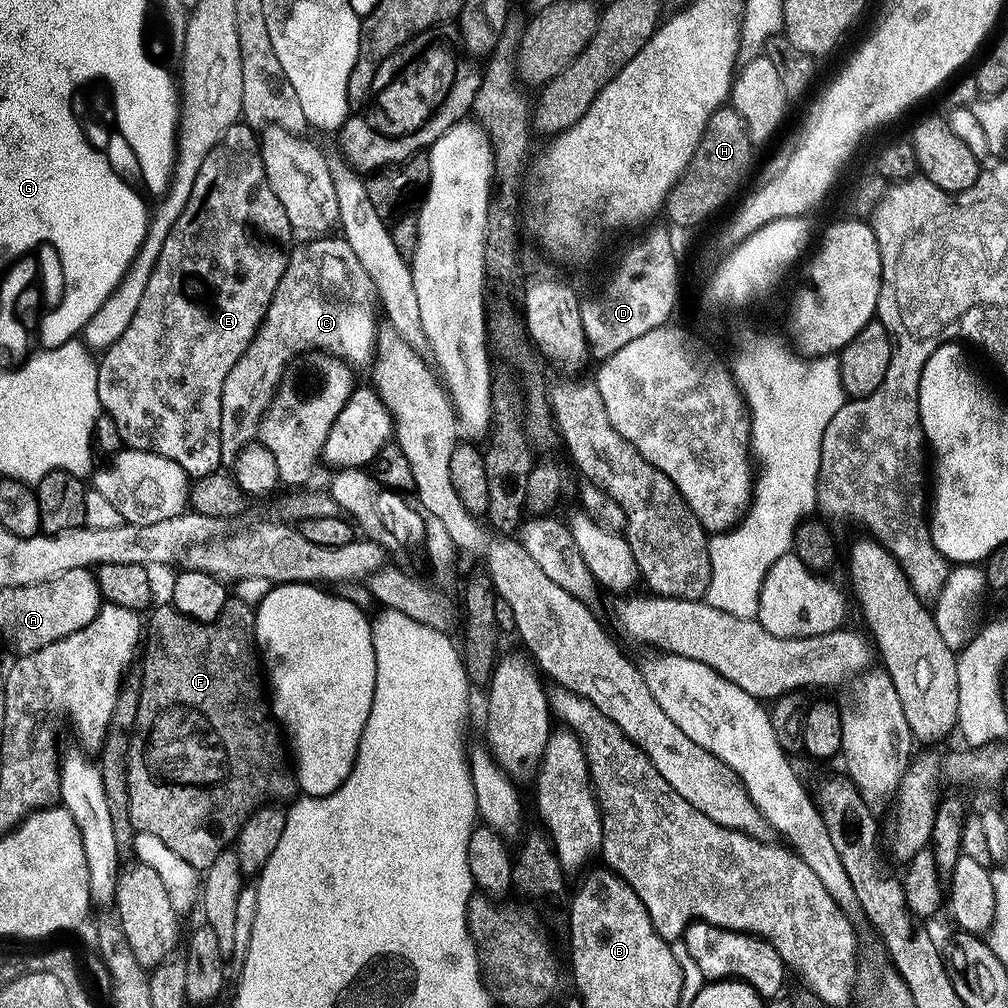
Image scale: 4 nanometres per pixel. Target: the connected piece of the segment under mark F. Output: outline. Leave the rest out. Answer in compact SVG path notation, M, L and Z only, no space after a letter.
M230 598L224 609L218 614L218 618L214 618L210 622L202 622L182 614L177 608L172 607L171 603L158 604L146 616L146 639L142 644L144 672L139 673L140 701L138 702L136 722L132 729L132 737L128 743L130 818L136 832L154 834L154 838L166 842L166 846L170 846L170 850L174 850L174 854L178 854L178 858L182 858L182 862L186 862L198 870L207 870L214 862L214 858L218 858L218 854L229 851L230 845L242 830L246 818L250 818L250 814L254 814L254 810L259 808L261 804L291 802L297 799L296 774L290 763L285 741L284 744L280 741L282 732L273 717L270 700L266 695L266 680L262 675L262 660L258 655L256 642L256 614L253 605Z

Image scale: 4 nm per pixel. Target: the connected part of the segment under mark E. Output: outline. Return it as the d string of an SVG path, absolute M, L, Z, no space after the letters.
M238 122L234 126L230 126L230 130L226 130L226 134L222 134L222 138L214 146L214 150L210 150L210 154L206 154L206 162L202 162L202 170L198 170L198 178L194 178L194 190L190 190L190 198L186 202L182 214L178 214L178 222L174 222L170 234L166 234L166 242L162 242L162 254L158 254L158 258L154 262L156 269L149 274L148 281L142 284L142 302L138 302L138 310L134 310L134 318L130 322L126 334L122 334L122 338L118 338L118 342L114 342L106 349L101 355L104 357L99 357L97 394L101 409L106 414L108 411L108 416L112 419L117 434L120 435L121 445L143 452L162 454L162 458L170 458L174 462L178 462L178 466L182 466L182 470L192 478L209 475L221 467L219 410L223 382L255 338L264 315L267 313L267 308L271 304L271 296L287 266L288 257L285 249L280 249L270 237L264 236L268 224L287 225L286 210L282 210L274 190L270 190L268 185L266 170L260 157L260 141L257 133L245 122Z

